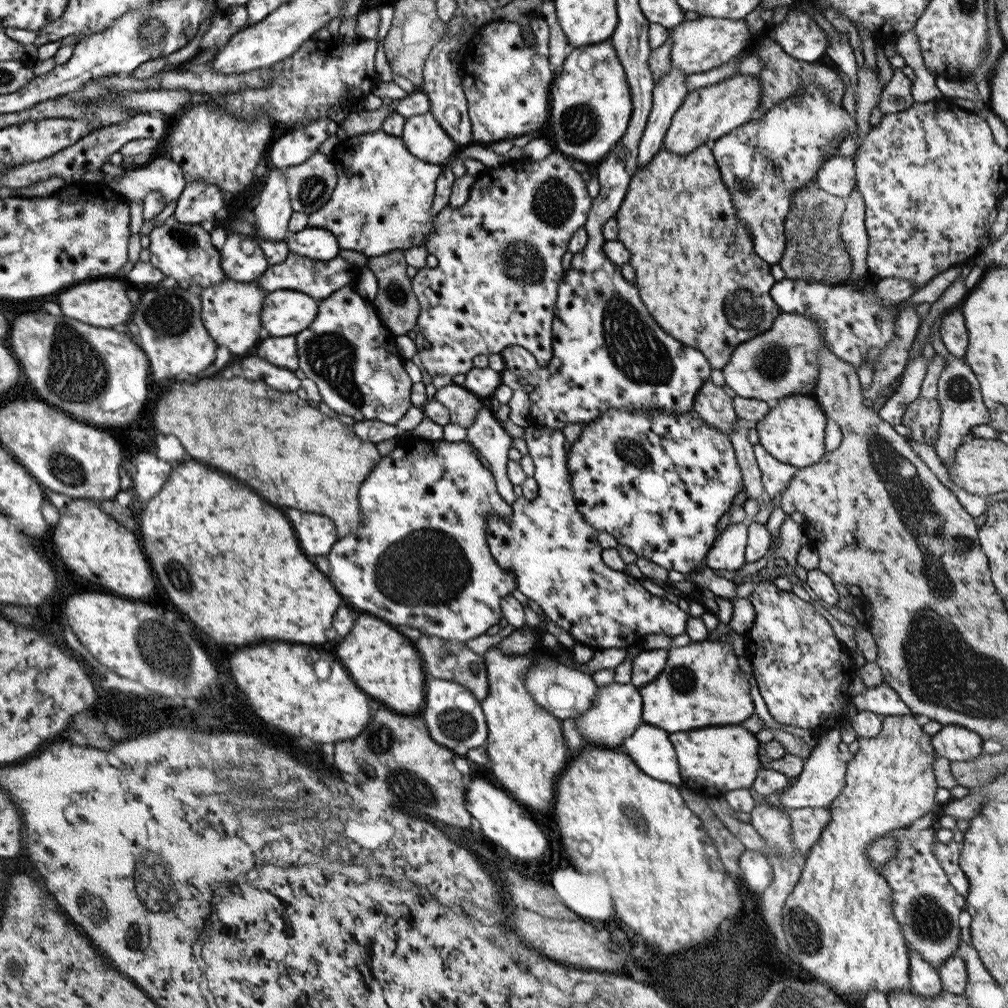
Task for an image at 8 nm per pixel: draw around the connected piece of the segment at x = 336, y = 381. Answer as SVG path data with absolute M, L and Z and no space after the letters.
M354 282L330 293L318 303L318 314L309 326L312 332L299 332L295 336L299 368L306 378L317 384L321 402L328 404L337 414L345 414L356 421L378 419L395 425L413 406L411 390L414 383L404 369L405 358L397 349L392 332L381 321L374 304L358 294Z

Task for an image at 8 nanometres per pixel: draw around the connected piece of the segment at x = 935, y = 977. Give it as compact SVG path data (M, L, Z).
M909 949L909 961L912 992L923 997L933 997L942 991L938 971L917 950Z

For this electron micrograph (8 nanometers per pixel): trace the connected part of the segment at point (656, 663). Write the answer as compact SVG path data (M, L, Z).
M668 650L642 651L632 662L631 683L636 687L652 682L666 667Z

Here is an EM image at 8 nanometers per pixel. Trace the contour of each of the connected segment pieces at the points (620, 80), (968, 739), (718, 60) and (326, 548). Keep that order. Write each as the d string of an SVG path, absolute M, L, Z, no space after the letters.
M611 40L598 44L572 48L562 65L560 76L555 77L551 86L551 103L548 112L550 134L559 153L564 153L572 160L584 163L602 162L610 150L624 137L632 116L633 102L631 90L624 67L619 61L617 50Z
M944 725L931 743L936 753L950 761L965 761L982 754L983 738L975 731L956 725Z
M701 16L680 23L672 28L671 33L671 64L687 76L718 68L753 42L748 23L744 19Z
M288 510L286 516L292 522L306 554L327 555L338 539L335 524L329 516L300 510Z

